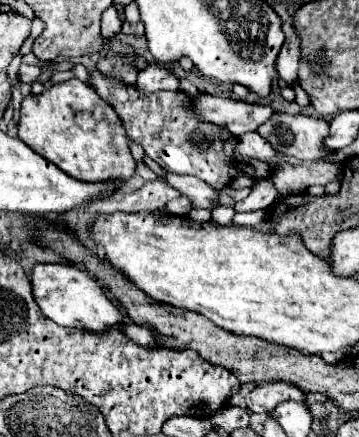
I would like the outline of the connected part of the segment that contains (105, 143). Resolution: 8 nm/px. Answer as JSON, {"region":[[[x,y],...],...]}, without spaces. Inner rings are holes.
{"region":[[[77,78],[53,84],[45,92],[23,100],[19,138],[65,174],[83,182],[129,180],[135,172],[135,160],[129,152],[121,118],[89,84]]]}

